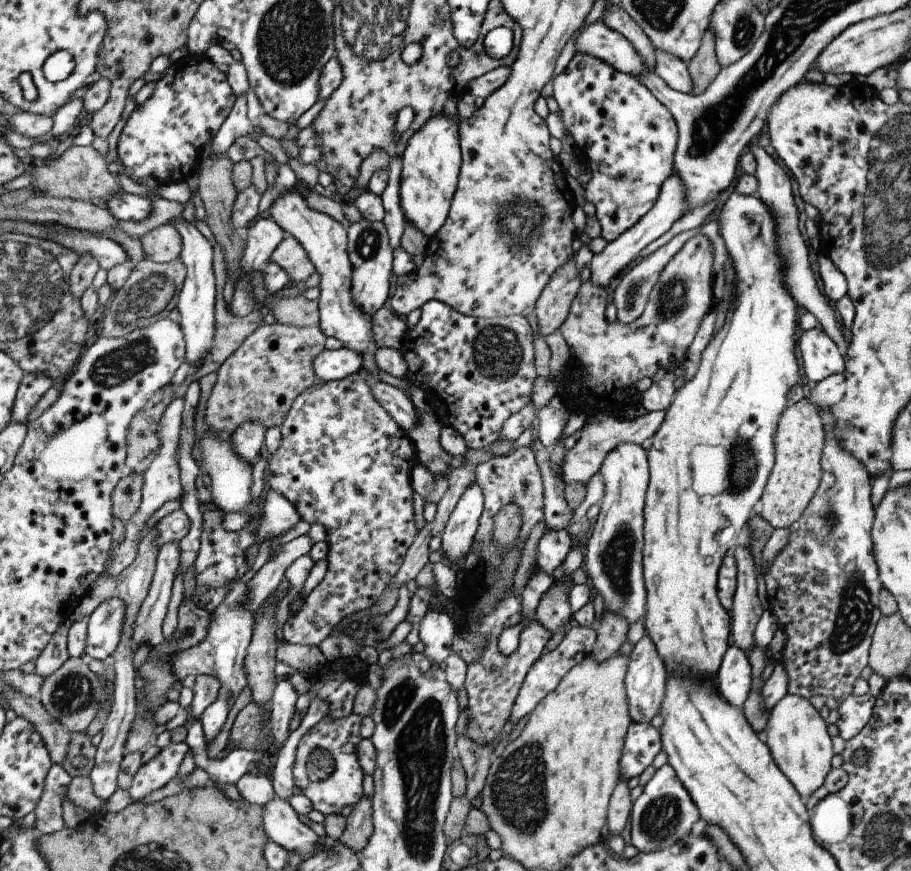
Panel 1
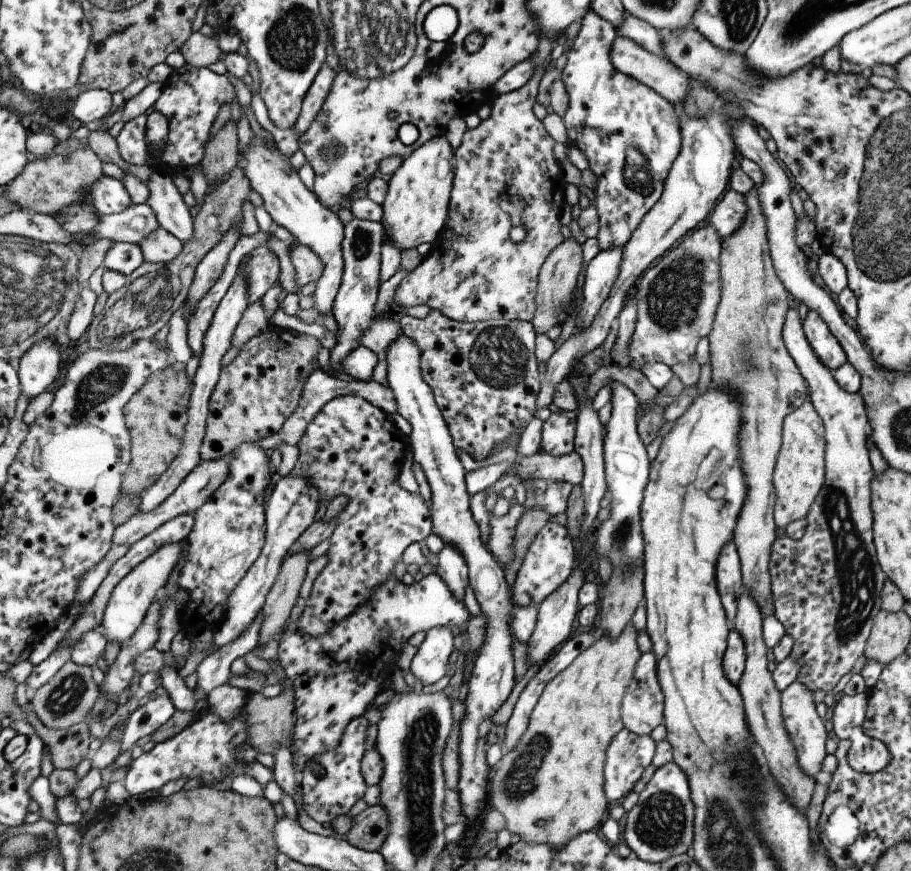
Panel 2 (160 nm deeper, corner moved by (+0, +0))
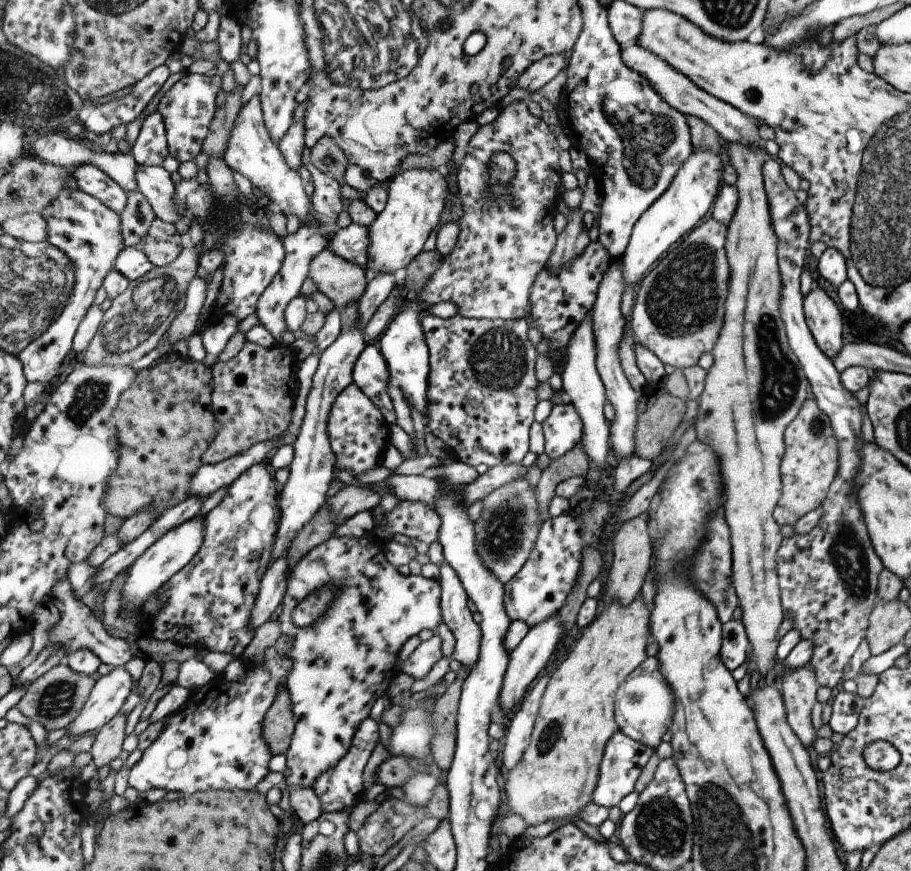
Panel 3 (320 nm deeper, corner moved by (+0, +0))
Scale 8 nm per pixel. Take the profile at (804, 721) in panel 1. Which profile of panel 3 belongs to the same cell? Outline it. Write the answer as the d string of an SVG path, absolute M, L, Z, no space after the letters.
M807 664L796 669L787 669L778 675L781 678L780 695L787 724L807 750L817 738L816 730L811 727L809 718L811 706L816 701L815 692L818 687L814 670Z

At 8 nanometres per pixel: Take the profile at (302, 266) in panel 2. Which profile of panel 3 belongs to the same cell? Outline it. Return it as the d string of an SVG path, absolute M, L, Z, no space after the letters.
M329 250L315 257L310 266L309 278L317 282L319 291L340 310L349 303L360 301L372 280L370 273L358 264Z

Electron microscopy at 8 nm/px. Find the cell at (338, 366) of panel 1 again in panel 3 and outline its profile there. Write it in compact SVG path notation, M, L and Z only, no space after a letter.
M369 342L354 368L354 381L363 392L382 410L387 422L398 421L393 399L389 394L392 379L389 365L377 342Z

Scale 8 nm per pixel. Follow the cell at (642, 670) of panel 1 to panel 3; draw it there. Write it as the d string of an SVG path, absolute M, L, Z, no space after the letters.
M647 657L634 668L618 686L614 694L614 721L627 738L655 750L661 736L667 732L674 713L671 687L662 677L656 657Z

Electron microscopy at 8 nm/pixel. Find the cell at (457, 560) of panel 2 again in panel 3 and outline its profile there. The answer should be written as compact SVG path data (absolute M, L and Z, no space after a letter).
M449 563L440 566L440 575L438 580L442 586L442 611L445 624L451 630L455 638L451 658L460 662L462 667L471 669L475 668L480 659L482 647L482 628L480 623L473 620L473 612L469 610L468 592L465 590L457 571Z

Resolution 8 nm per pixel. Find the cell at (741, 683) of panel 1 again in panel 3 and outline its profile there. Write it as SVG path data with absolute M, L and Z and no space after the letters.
M729 619L721 625L721 662L728 671L735 670L745 662L748 655L748 640L741 621Z

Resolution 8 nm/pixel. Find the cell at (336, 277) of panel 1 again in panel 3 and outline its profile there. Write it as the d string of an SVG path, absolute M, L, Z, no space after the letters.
M255 95L242 106L231 129L224 158L234 171L241 172L250 178L254 186L268 196L274 210L285 216L299 215L302 224L309 220L308 216L313 206L312 198L305 194L305 181L301 180L297 171L287 164L279 145L271 138L267 130L260 95Z

